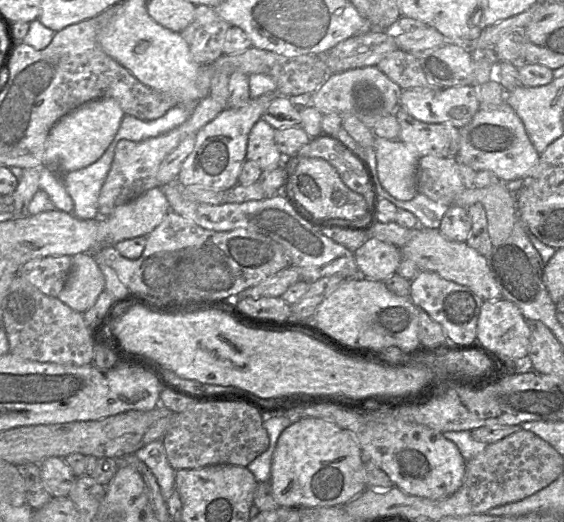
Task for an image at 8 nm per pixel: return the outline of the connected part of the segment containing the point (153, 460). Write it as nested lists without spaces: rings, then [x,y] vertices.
[[[155,440],[134,455],[151,470],[155,476],[165,502],[170,498],[175,489],[176,470],[170,465],[162,440]]]

